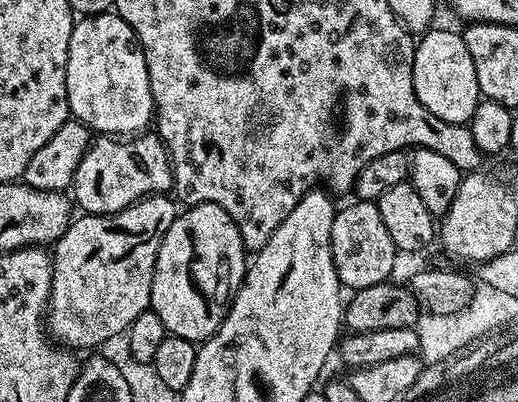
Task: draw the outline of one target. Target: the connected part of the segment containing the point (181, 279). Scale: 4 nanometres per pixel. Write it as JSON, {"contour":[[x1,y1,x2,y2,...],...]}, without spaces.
{"contour":[[204,203,191,205,185,211,187,213,179,212,175,216,172,227,168,227,168,231,162,236,152,279,150,308,156,315,160,315,160,323,164,323,169,336,201,343,216,332,228,315,246,274,248,254,236,223,232,223,232,215,228,215,224,207]]}

